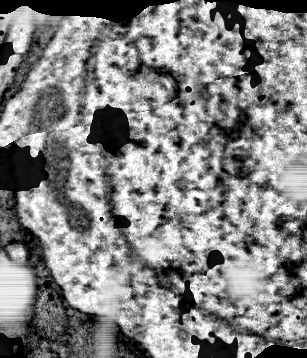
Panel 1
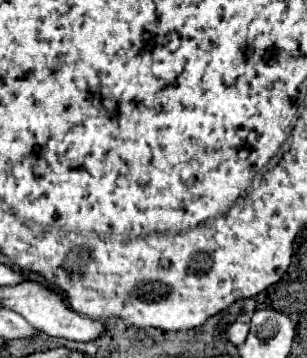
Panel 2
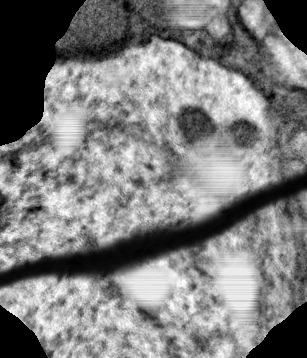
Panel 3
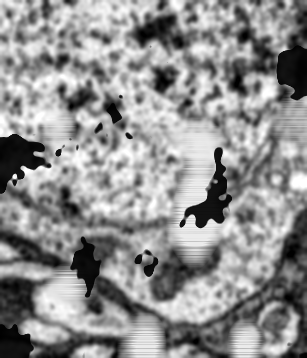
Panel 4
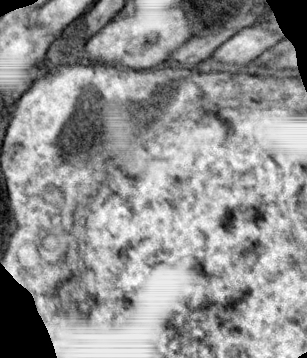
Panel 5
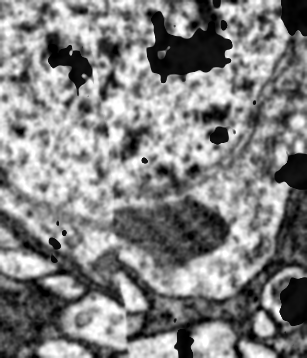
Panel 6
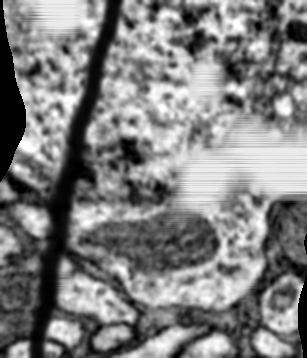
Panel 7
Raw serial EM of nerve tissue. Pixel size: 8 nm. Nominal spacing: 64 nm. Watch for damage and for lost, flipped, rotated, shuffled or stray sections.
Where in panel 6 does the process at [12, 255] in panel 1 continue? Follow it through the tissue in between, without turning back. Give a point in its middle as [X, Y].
[263, 327]

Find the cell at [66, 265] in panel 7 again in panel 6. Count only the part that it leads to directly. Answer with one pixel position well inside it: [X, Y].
[68, 287]

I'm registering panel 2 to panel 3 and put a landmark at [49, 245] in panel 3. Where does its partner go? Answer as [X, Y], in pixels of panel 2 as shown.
[198, 68]

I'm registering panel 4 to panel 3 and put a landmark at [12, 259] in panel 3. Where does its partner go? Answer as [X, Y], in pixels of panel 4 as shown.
[207, 29]

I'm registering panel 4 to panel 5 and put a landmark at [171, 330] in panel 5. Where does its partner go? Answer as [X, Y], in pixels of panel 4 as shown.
[216, 40]

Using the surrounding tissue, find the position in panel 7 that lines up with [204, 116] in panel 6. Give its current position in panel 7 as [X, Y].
[193, 131]

